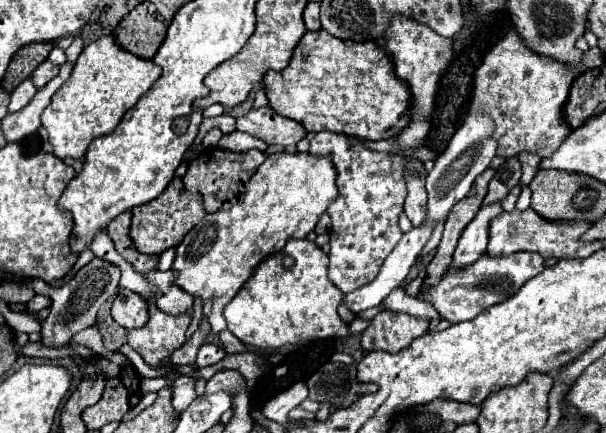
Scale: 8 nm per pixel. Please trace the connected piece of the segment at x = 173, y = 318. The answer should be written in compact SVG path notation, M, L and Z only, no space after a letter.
M149 303L149 321L139 329L131 329L127 335L127 343L143 357L143 361L155 369L169 369L167 379L177 379L181 373L177 365L167 363L171 351L179 349L185 343L185 333L191 323L191 317L185 313L169 315L159 311L155 303Z

